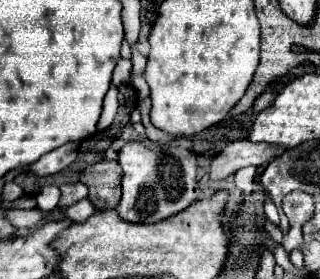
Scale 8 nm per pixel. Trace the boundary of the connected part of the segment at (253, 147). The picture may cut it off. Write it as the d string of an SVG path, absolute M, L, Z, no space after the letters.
M234 141L228 143L226 149L216 155L210 163L210 179L226 179L234 175L238 169L248 165L264 165L270 159L278 157L282 151L274 145L266 143L252 143L252 141Z

